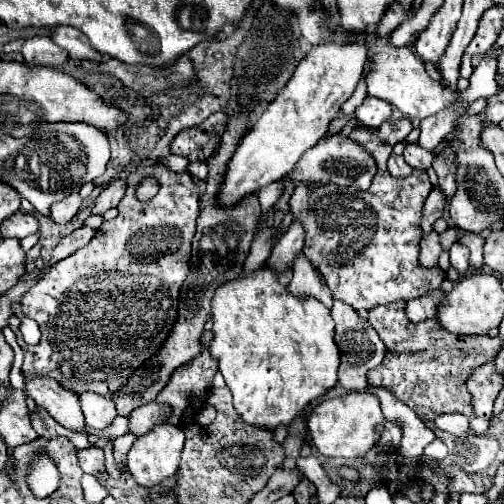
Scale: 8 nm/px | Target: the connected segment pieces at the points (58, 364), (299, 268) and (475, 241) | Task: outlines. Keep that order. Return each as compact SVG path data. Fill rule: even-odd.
M161 164L143 166L143 168L139 168L137 172L129 174L129 178L127 178L127 194L125 194L123 200L119 202L117 210L119 210L117 218L111 220L111 222L103 222L101 228L97 230L95 238L93 238L85 248L77 250L75 254L71 254L71 256L67 256L67 258L63 258L63 260L59 260L59 262L55 262L55 264L49 268L49 272L47 272L31 290L27 290L27 292L23 294L23 298L21 298L21 310L23 310L25 316L31 316L31 318L39 324L39 328L41 328L41 342L39 342L37 346L29 346L29 344L23 342L21 332L19 332L19 324L21 324L19 316L11 316L11 324L9 324L11 330L17 334L19 346L25 350L23 372L29 374L29 376L31 376L31 374L33 374L33 376L51 376L51 378L59 380L59 384L63 384L65 388L69 388L69 390L73 390L73 392L77 392L77 394L89 390L89 392L97 392L97 394L109 396L109 394L117 392L117 390L127 382L127 376L129 376L135 368L139 368L139 364L143 364L145 360L149 360L149 358L161 348L163 340L167 338L167 334L169 334L169 330L171 330L171 326L173 326L173 322L175 322L175 316L177 316L179 288L181 288L181 284L183 284L183 280L187 278L187 272L189 272L191 240L193 240L193 234L195 234L195 222L197 222L197 216L199 216L199 188L195 186L193 178L191 178L187 172L173 172L173 170L169 170L169 168L161 166ZM147 176L151 176L151 178L155 178L155 180L159 182L159 192L155 194L153 200L141 202L141 200L135 198L135 190L137 190L139 182L141 182L143 178L147 178Z
M299 252L293 262L293 280L289 283L289 288L295 294L317 296L317 300L321 300L327 308L331 308L331 304L333 304L331 290L327 288L323 276L319 274L319 270L311 264L311 260L303 252Z
M463 234L459 238L459 242L463 242L471 250L471 268L473 270L481 270L481 266L483 266L483 244L485 244L485 238L481 234Z

